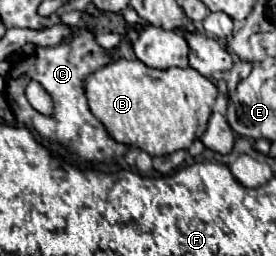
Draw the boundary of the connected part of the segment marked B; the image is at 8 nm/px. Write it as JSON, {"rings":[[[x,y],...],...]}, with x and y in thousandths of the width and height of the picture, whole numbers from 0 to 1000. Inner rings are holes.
{"rings":[[[424,230],[315,293],[308,379],[330,441],[373,480],[402,543],[460,574],[511,582],[547,613],[598,613],[649,582],[685,582],[692,559],[714,543],[721,504],[743,504],[786,379],[786,348],[750,301],[736,301],[692,262],[670,270],[627,262],[605,277],[576,277],[576,270],[540,270],[504,230]]]}

